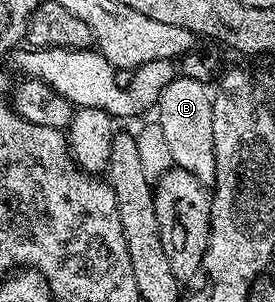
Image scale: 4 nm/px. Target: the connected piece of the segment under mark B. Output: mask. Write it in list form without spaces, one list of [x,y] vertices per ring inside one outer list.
[[[175,78],[158,97],[155,114],[157,113],[158,117],[161,118],[159,126],[163,133],[163,141],[167,141],[167,149],[171,149],[174,164],[194,175],[201,183],[212,185],[215,181],[215,137],[211,133],[213,91],[210,88],[205,88],[205,85],[200,79]]]

